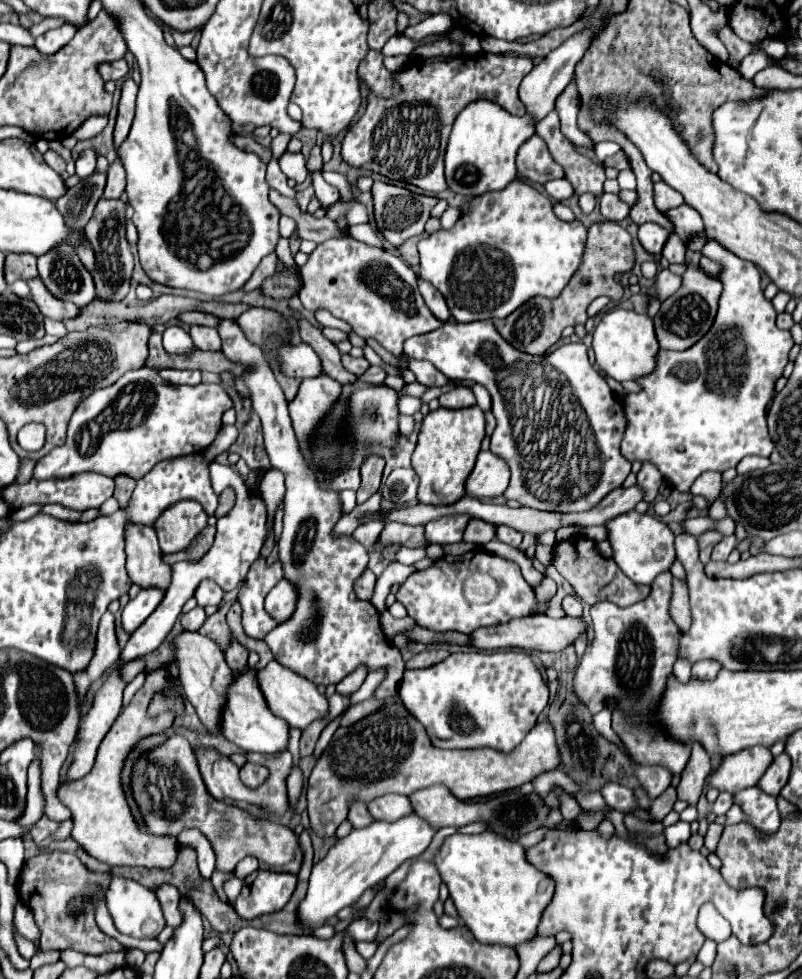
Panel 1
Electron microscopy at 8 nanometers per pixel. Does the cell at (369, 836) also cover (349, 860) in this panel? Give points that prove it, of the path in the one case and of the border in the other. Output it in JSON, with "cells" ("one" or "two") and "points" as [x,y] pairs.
{"cells":"one","points":[[355,847]]}

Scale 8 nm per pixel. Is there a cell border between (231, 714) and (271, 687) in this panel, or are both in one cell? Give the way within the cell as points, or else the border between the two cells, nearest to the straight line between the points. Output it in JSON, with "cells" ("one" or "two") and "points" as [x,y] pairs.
{"cells":"two","points":[[256,669],[255,679],[258,684],[258,691],[262,692],[263,698],[266,700],[266,707],[269,707],[269,710],[275,716],[278,716]]}

